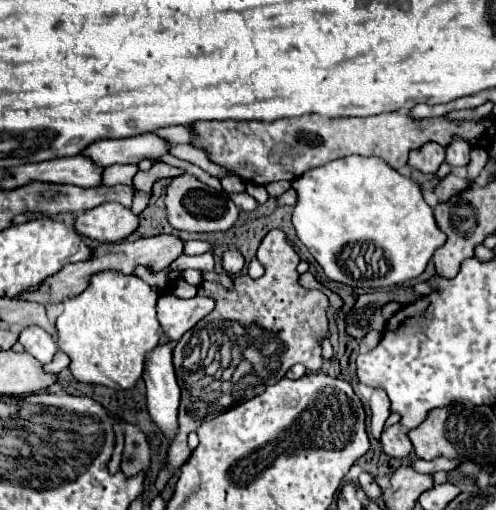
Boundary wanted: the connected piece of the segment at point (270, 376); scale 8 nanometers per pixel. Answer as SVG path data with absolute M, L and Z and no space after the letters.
M270 230L266 234L256 258L266 270L258 280L238 274L232 292L216 282L202 282L198 286L198 294L210 296L216 306L174 346L174 370L178 372L178 386L182 390L180 430L158 474L158 490L162 490L170 476L190 458L192 450L188 448L186 436L198 430L202 422L258 396L266 386L276 384L294 364L304 364L310 372L318 372L322 366L318 338L328 332L328 320L322 312L322 308L328 306L328 298L318 290L300 286L300 274L296 270L300 258L282 230Z

